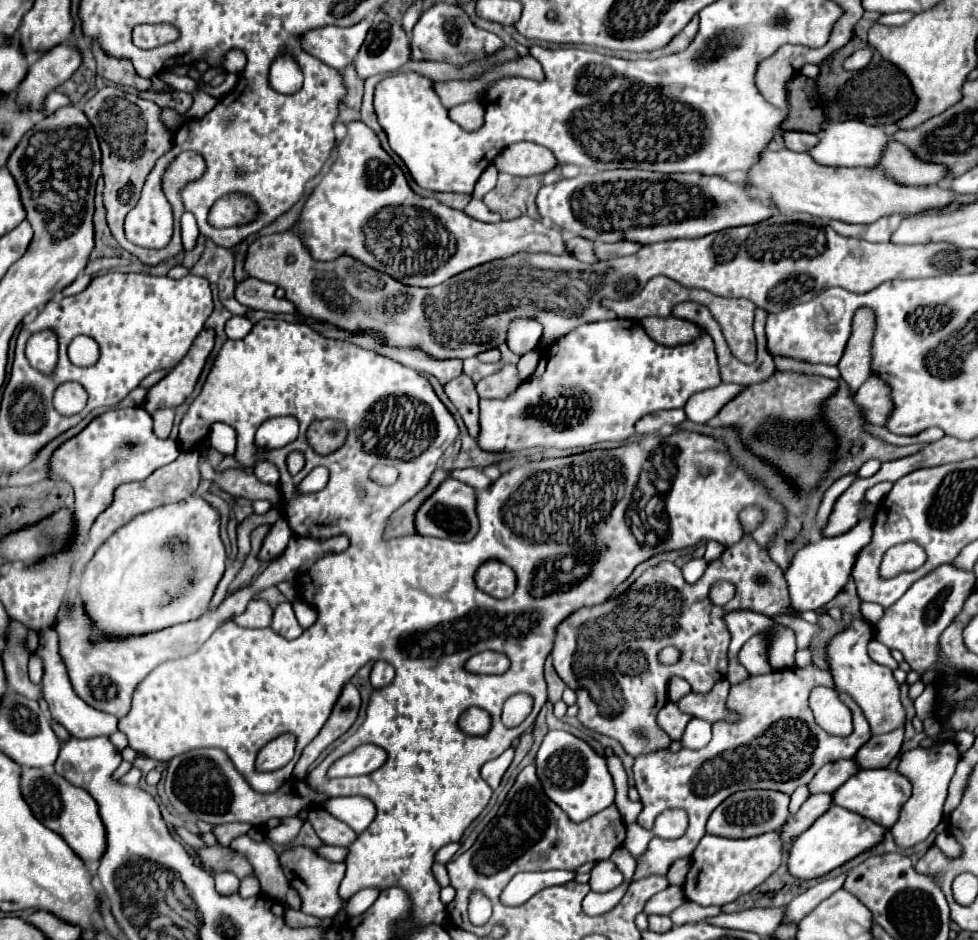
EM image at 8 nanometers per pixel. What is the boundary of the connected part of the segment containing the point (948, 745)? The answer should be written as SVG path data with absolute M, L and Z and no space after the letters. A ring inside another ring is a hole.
M942 741L932 747L918 747L902 755L898 771L906 777L910 777L914 791L912 797L902 805L900 817L896 825L892 827L892 835L896 843L902 847L912 847L916 843L922 843L930 837L934 827L941 822L943 818L944 799L948 793L948 783L956 771L956 765L960 761L960 753L954 745L954 741Z

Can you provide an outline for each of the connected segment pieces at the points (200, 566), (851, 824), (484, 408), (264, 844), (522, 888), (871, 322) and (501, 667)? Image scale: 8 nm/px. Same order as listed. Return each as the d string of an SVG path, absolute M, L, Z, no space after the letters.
M186 499L180 503L156 507L136 521L118 529L86 565L80 585L80 597L86 605L88 617L94 621L98 633L124 635L148 633L176 623L194 621L208 611L210 599L226 569L226 549L220 539L220 515L204 499Z
M832 805L812 827L808 827L796 839L792 851L788 853L788 869L798 879L822 877L822 875L842 867L850 859L858 857L860 853L880 845L888 831L890 829L884 825L868 821L866 817L856 817L856 813L850 813L848 809L840 809L838 805Z
M612 319L586 323L570 331L558 345L546 349L532 377L508 399L480 401L478 445L490 453L510 453L532 447L590 447L602 441L624 441L634 435L634 425L640 417L666 409L682 409L694 393L720 383L714 341L708 333L690 345L660 347L636 321Z
M240 835L230 843L232 849L244 853L254 871L256 877L262 885L262 891L268 893L270 897L274 897L276 901L286 901L286 891L288 891L288 881L282 873L282 867L278 865L278 855L272 849L272 845L268 841L254 841L248 835Z
M538 871L538 873L516 873L512 881L504 887L500 901L504 905L522 905L526 903L534 893L538 893L544 887L552 885L564 885L576 877L574 871Z
M860 308L856 311L852 321L852 333L844 351L844 357L838 363L842 379L856 391L872 375L872 337L876 329L875 315L870 308Z
M482 651L470 657L464 665L470 673L490 673L490 675L502 675L510 669L510 659L504 653L496 651Z

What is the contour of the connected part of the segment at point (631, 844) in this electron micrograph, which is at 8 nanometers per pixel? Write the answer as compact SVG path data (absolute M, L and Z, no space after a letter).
M632 823L632 825L626 825L626 831L628 831L628 837L624 841L624 847L628 849L628 853L638 861L638 857L642 857L642 853L646 851L646 845L650 841L652 831L646 831L642 829L638 823Z

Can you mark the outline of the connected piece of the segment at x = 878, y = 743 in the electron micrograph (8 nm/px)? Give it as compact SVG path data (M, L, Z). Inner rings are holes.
M904 729L890 731L888 735L874 735L862 749L856 753L856 761L860 769L880 769L888 767L890 761L900 753L904 739Z

